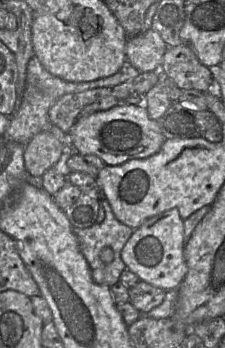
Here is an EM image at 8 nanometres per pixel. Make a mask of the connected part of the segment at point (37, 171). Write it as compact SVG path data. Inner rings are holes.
M50 132L36 134L24 150L25 169L29 176L41 178L62 156L63 143Z

